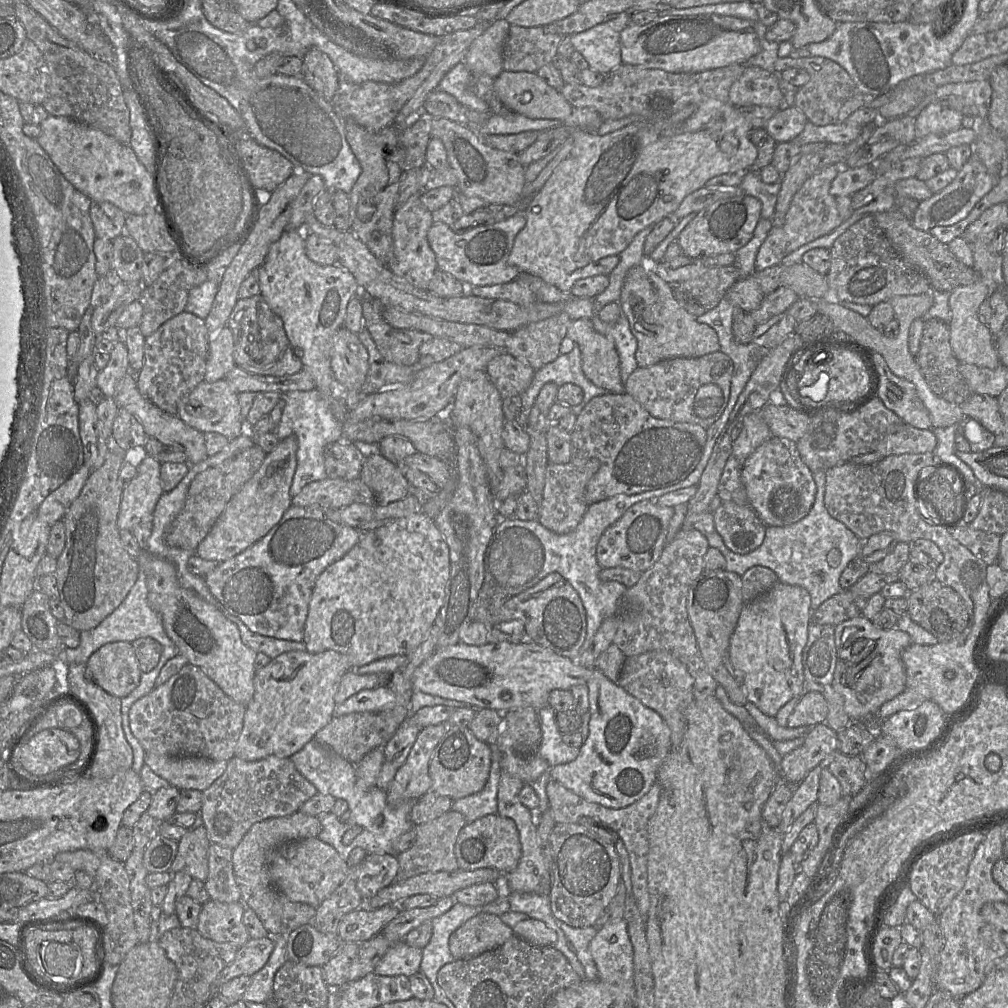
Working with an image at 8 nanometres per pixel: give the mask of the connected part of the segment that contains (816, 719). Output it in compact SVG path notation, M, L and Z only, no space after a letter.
M807 691L788 718L787 727L815 726L826 721L828 703L822 693Z

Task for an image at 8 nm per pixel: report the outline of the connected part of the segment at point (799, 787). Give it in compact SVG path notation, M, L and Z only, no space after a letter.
M822 765L814 767L799 784L794 785L793 794L785 807L780 824L775 828L779 833L784 834L809 805L817 802L822 768Z

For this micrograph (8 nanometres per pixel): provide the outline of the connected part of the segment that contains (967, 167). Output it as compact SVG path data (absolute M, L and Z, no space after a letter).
M970 158L957 172L955 179L940 192L918 204L913 219L914 228L928 232L936 226L952 226L964 219L974 206L997 184L999 176L990 174L978 159Z

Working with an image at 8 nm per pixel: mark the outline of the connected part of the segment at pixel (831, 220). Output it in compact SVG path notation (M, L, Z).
M843 163L832 164L804 182L791 201L784 224L780 227L772 226L765 241L760 246L756 255L755 271L760 272L781 264L787 255L801 246L831 233L842 223L837 209L836 197L830 193L830 187L836 175L847 168Z

